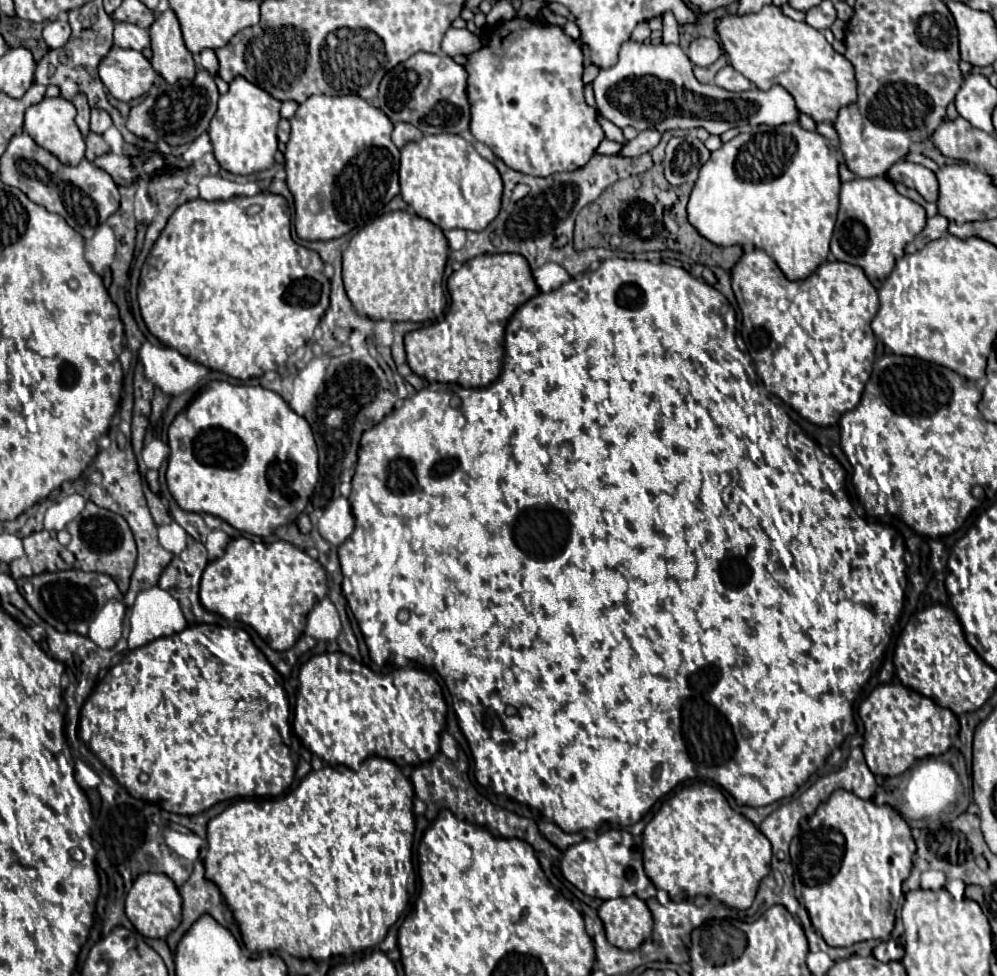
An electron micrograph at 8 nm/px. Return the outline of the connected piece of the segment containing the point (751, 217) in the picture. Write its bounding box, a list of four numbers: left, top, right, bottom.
[687,124,841,280]

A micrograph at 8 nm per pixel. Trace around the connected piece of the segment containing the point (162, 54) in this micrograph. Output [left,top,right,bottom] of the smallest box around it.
[149,10,197,84]

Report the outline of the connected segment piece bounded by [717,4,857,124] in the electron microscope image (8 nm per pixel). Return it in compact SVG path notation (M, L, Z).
M765 6L759 14L727 16L717 30L735 70L759 90L769 90L773 84L783 86L793 96L797 110L811 116L817 124L833 124L841 108L857 102L853 64L835 52L819 30L783 16L777 6Z

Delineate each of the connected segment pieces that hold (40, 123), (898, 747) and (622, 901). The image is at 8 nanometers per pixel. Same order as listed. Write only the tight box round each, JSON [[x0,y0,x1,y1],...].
[[23,98,85,166],[859,684,959,776],[599,896,653,950]]

